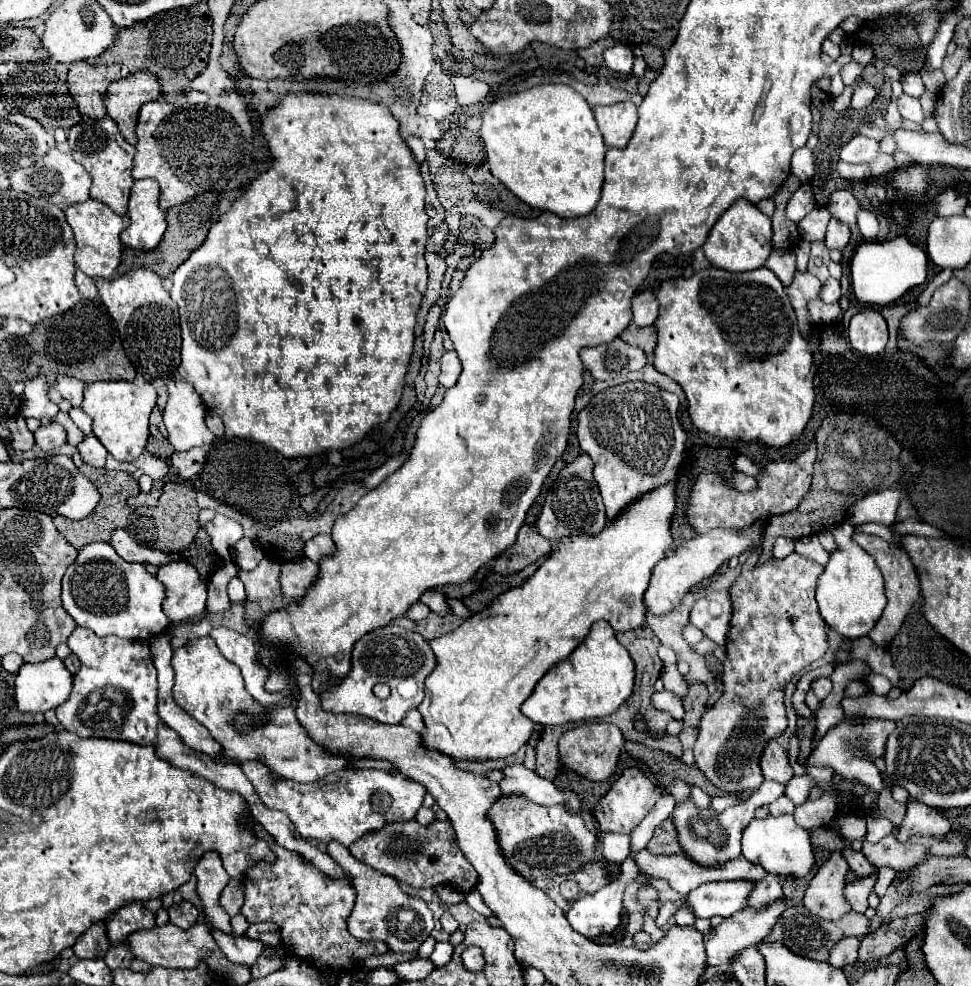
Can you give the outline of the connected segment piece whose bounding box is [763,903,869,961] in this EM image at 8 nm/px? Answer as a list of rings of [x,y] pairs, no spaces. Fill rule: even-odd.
[[[793,903],[783,911],[783,915],[779,917],[779,923],[775,923],[767,939],[763,939],[763,943],[783,943],[795,955],[801,955],[813,961],[827,961],[829,951],[835,947],[837,941],[841,941],[843,937],[851,937],[851,935],[861,939],[867,935],[867,927],[869,927],[869,919],[863,913],[849,911],[849,915],[841,917],[839,921],[825,921],[825,919],[817,919],[815,915],[811,915],[801,903]]]

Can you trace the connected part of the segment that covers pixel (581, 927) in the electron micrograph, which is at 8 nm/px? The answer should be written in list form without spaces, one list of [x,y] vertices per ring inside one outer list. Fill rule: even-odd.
[[[629,857],[627,861],[621,863],[621,877],[617,881],[609,883],[607,887],[599,889],[597,893],[585,895],[573,903],[571,911],[567,913],[569,925],[577,933],[581,933],[589,939],[599,937],[603,933],[611,933],[621,921],[623,891],[637,875],[639,875],[639,869],[635,867],[635,863]]]

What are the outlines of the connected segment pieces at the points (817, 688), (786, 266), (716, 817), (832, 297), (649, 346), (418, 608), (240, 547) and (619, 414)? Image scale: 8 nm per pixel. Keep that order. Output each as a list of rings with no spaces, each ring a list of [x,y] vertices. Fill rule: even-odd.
[[[819,677],[811,683],[811,689],[819,699],[825,699],[831,693],[831,679],[829,677]]]
[[[773,249],[765,267],[779,277],[783,287],[789,287],[795,275],[795,253],[791,249]]]
[[[765,781],[759,789],[751,791],[751,797],[743,803],[737,803],[735,807],[729,807],[723,813],[715,813],[711,809],[697,809],[693,801],[685,801],[675,807],[673,811],[673,823],[679,831],[679,843],[683,845],[683,853],[697,861],[699,865],[715,865],[725,863],[729,859],[735,859],[741,855],[741,833],[743,827],[753,819],[753,813],[757,807],[765,807],[779,799],[783,795],[785,787],[775,781]]]
[[[827,279],[819,291],[819,299],[823,303],[837,303],[841,299],[841,285],[837,279]]]
[[[629,323],[629,327],[621,333],[621,339],[633,347],[643,349],[647,355],[651,355],[657,343],[657,331],[655,327],[637,327],[635,323]]]
[[[417,601],[417,603],[413,603],[413,605],[409,607],[407,617],[409,617],[409,619],[413,619],[413,621],[419,621],[419,619],[425,619],[429,613],[431,613],[431,611],[425,607],[425,603]]]
[[[243,537],[233,545],[233,561],[239,569],[255,569],[257,563],[263,559],[263,551],[257,547],[255,541]]]
[[[627,381],[621,385],[615,385],[611,389],[605,389],[597,393],[585,409],[577,415],[577,439],[581,449],[593,459],[595,469],[593,477],[599,485],[605,509],[607,509],[607,521],[613,521],[619,517],[631,503],[639,499],[639,495],[645,495],[647,491],[653,491],[655,487],[667,485],[677,477],[677,467],[683,459],[683,449],[687,435],[681,429],[677,421],[677,407],[679,399],[677,395],[663,391],[657,385],[641,383],[641,381]]]

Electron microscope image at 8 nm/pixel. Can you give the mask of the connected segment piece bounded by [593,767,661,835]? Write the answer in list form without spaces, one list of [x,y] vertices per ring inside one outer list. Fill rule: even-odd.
[[[627,767],[627,769],[623,769],[621,777],[615,781],[611,791],[597,803],[593,815],[599,821],[603,831],[629,835],[645,819],[645,815],[653,809],[653,805],[659,797],[661,797],[659,787],[655,787],[639,769]]]

